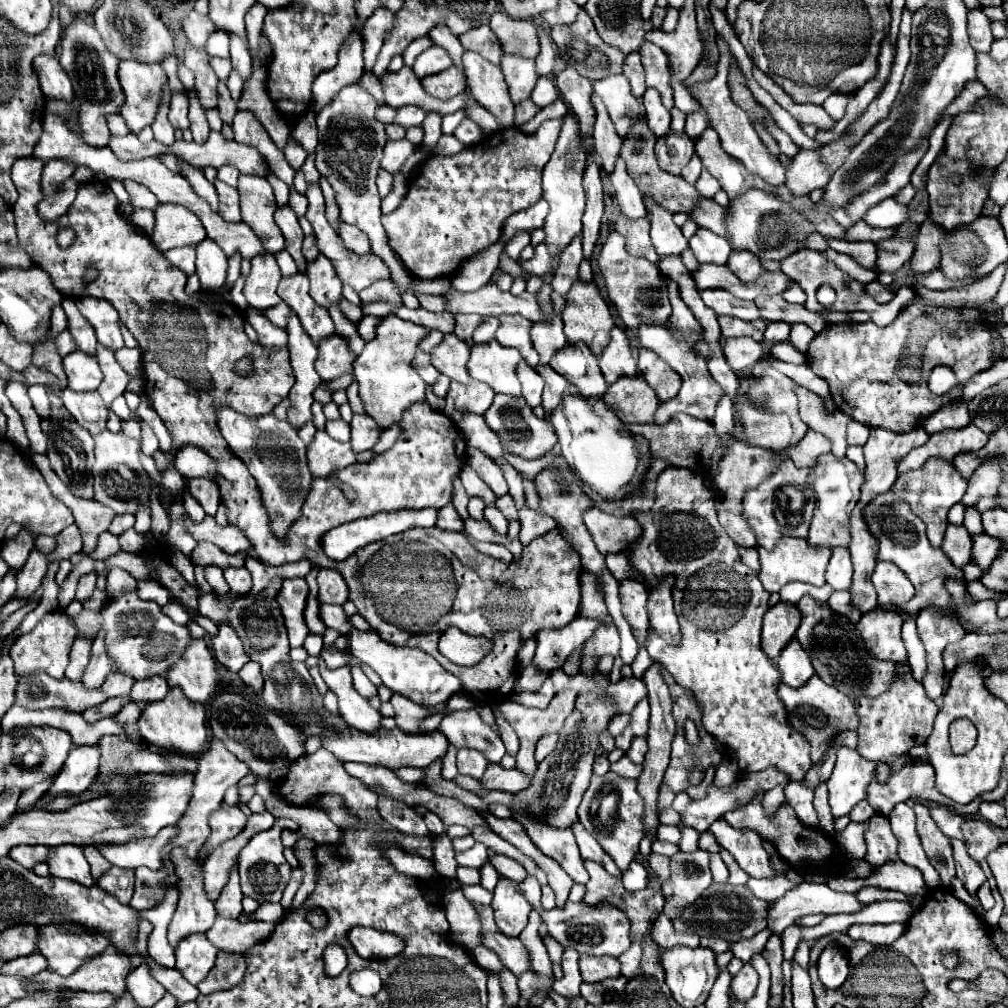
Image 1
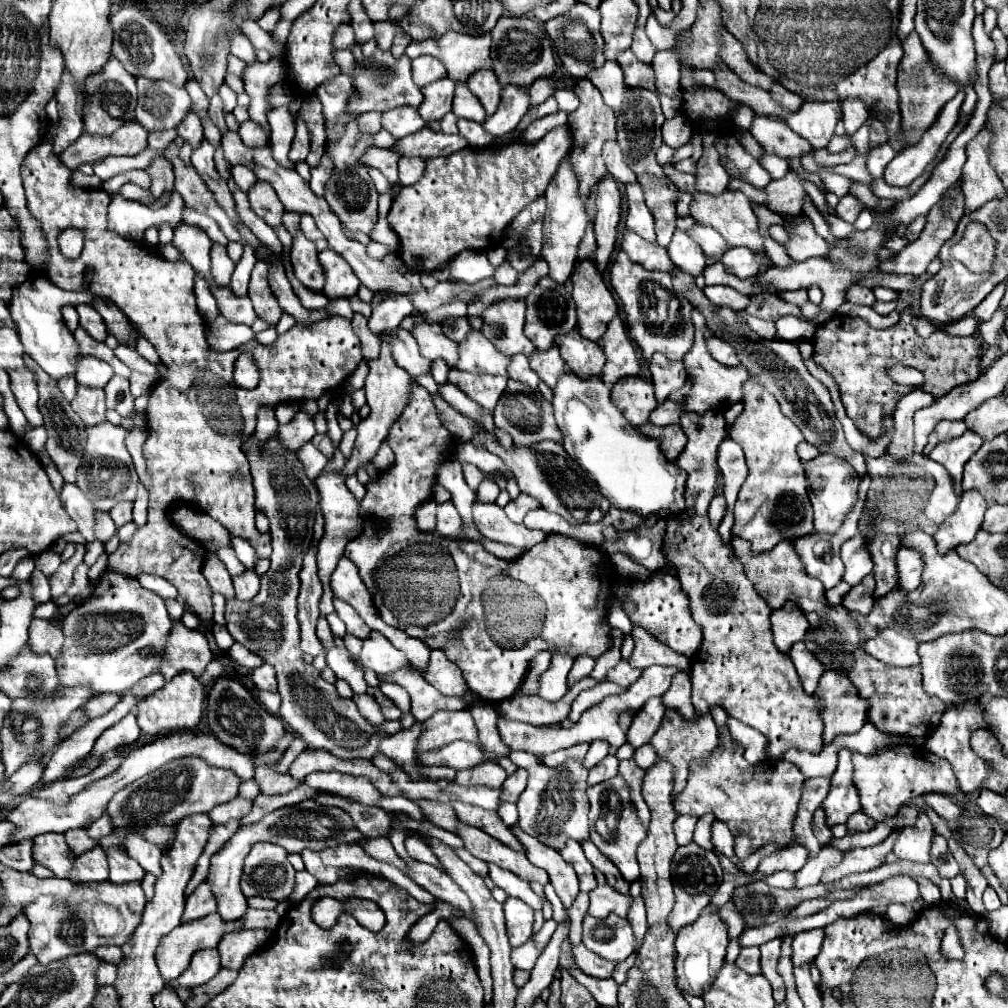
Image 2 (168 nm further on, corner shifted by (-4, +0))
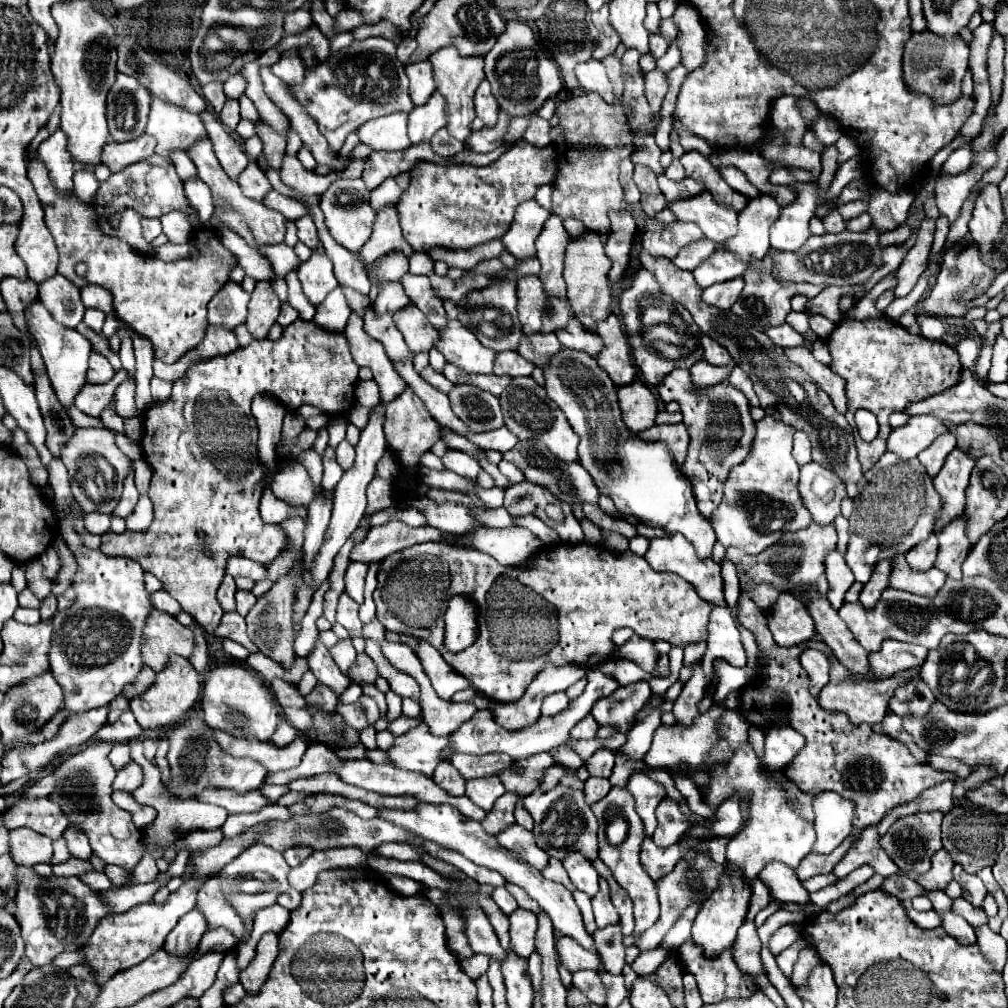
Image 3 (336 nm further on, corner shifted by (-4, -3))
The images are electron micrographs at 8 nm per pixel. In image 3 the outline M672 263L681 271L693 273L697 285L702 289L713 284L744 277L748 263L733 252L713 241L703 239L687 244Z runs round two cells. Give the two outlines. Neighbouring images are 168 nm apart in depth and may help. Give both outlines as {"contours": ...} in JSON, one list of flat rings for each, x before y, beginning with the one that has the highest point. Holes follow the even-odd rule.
{"contours":[[[708,239,687,244,677,253,677,256,672,258,672,263,677,268,680,268,681,271,692,273,693,270,704,263,704,260,709,259,709,256,713,255,717,247,719,247,718,244,714,244,713,241]],[[719,246,715,249,713,255,704,260,704,263,693,270,692,273,697,285,704,289,716,283,744,277,747,267,749,266,746,261]]]}

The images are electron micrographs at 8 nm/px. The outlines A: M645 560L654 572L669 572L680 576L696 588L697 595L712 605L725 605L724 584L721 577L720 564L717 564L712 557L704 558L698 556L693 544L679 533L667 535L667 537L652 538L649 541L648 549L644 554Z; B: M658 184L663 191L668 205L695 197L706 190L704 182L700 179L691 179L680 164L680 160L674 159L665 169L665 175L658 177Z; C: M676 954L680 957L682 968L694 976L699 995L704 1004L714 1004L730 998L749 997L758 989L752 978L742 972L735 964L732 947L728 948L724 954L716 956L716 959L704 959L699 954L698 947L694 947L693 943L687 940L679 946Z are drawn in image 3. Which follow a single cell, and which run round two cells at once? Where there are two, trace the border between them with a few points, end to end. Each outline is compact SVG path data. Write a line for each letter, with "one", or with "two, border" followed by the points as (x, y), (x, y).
A: one
B: two, border (663, 175), (673, 180), (682, 180), (688, 177)
C: one

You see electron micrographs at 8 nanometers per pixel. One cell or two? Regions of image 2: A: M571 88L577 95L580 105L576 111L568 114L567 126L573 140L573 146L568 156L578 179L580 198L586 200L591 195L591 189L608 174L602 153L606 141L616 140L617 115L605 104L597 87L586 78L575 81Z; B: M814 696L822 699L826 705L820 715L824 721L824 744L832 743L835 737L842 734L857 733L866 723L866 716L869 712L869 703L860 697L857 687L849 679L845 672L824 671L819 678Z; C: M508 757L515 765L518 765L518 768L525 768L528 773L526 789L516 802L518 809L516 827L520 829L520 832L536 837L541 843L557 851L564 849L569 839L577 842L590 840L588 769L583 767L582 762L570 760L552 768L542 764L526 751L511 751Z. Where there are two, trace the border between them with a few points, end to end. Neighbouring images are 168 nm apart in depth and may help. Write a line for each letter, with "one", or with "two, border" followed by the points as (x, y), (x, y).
A: one
B: one
C: one

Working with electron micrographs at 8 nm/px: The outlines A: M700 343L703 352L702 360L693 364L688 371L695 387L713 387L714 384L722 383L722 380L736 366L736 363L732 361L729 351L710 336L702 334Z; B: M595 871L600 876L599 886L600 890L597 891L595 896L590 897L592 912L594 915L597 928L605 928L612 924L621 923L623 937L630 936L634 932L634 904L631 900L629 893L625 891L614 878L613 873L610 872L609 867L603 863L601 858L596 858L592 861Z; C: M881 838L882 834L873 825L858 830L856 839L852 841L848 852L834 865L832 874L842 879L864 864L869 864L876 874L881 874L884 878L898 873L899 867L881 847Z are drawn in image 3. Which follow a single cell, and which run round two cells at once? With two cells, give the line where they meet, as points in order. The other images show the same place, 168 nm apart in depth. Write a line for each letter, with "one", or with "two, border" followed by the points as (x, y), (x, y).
A: two, border (702, 359), (718, 366), (724, 366), (732, 362)
B: two, border (600, 877), (606, 881), (609, 897), (616, 909), (620, 922)
C: one

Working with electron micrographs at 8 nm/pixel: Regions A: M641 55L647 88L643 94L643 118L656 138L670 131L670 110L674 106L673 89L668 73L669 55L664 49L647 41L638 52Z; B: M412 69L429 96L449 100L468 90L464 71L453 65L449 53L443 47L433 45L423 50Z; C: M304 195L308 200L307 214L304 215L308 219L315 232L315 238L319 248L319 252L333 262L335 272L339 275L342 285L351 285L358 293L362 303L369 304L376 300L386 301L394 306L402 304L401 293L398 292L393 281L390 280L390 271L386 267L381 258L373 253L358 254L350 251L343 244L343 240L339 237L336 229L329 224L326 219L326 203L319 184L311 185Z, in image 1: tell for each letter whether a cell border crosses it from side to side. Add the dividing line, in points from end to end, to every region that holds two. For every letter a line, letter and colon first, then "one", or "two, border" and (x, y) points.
A: two, border (647, 86), (652, 86), (659, 93), (661, 102), (669, 110)
B: two, border (453, 65), (438, 72), (425, 75), (420, 80)
C: two, border (389, 280), (379, 279), (358, 293)

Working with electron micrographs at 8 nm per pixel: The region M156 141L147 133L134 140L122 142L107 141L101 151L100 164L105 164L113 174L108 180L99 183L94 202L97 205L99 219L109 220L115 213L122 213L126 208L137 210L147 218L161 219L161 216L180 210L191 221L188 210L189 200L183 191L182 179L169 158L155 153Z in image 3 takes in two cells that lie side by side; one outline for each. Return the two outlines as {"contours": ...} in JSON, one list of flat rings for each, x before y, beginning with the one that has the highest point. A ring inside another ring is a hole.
{"contours":[[[147,133,141,134,134,140,122,142,107,141,101,151,100,164,105,164,112,173,117,173,136,164,140,160,146,160,156,150,156,141]],[[153,153,146,160,113,173,108,180,99,183,99,190,95,193,94,202,97,205,99,219,109,220,115,213,122,213,126,208,137,210,147,218,161,219,161,216,180,210,187,215,186,220,191,221,188,210,189,200,183,191,182,179,169,158]]]}

